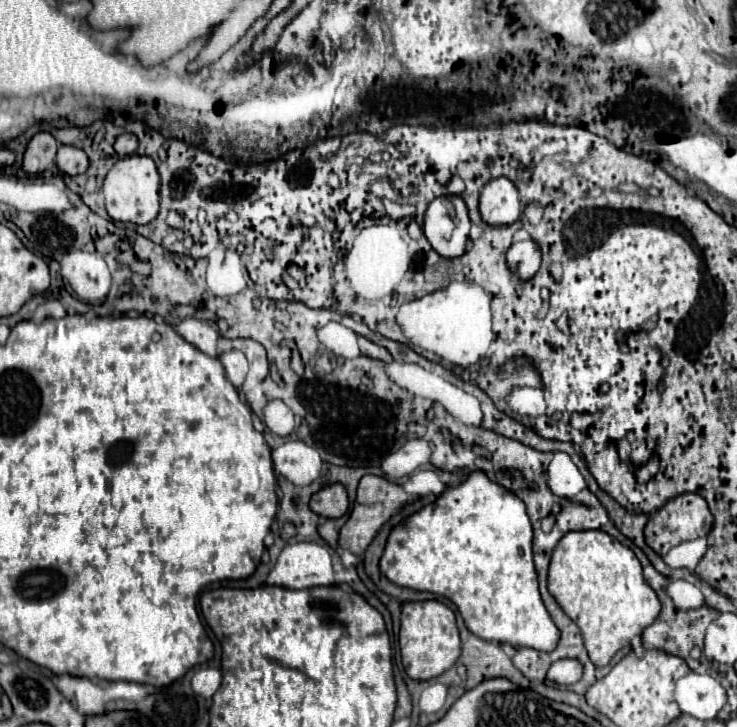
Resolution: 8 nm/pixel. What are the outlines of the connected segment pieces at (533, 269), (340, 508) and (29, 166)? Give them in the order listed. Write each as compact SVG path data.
M532 238L518 242L518 244L512 244L508 250L508 266L522 280L532 278L538 272L540 262L542 262L540 246Z
M330 484L310 498L310 508L324 518L340 518L348 510L348 496L342 484Z
M40 132L36 134L24 154L24 172L28 174L42 174L56 158L56 150L58 150L58 142L54 140L52 134L48 132Z

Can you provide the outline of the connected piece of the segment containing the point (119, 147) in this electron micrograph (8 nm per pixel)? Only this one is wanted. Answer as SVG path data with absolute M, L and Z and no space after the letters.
M126 132L120 134L120 136L116 138L114 148L116 148L118 156L130 156L130 154L134 154L136 148L138 148L138 136L136 136L136 134L126 134Z

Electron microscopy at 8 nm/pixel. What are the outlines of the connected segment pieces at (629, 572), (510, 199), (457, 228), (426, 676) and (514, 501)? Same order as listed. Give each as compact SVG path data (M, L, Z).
M602 530L568 532L556 544L548 570L548 592L566 616L578 624L588 656L596 666L606 666L660 612L660 600L644 582L642 566L634 552Z
M500 176L490 180L480 196L482 220L492 226L512 224L522 218L522 204L512 180Z
M438 196L430 202L424 216L424 234L432 248L444 258L456 258L466 252L470 216L460 196Z
M404 602L400 614L400 634L398 634L402 666L406 674L414 680L432 680L446 672L460 656L460 636L456 628L454 612L438 602Z
M480 470L470 472L460 484L448 486L436 502L426 504L422 510L408 516L404 526L398 524L392 528L384 556L380 558L380 572L404 588L446 596L458 606L466 628L482 640L508 642L514 648L534 648L540 652L552 652L558 644L560 632L538 592L532 562L532 524L526 506L514 492L498 486Z

